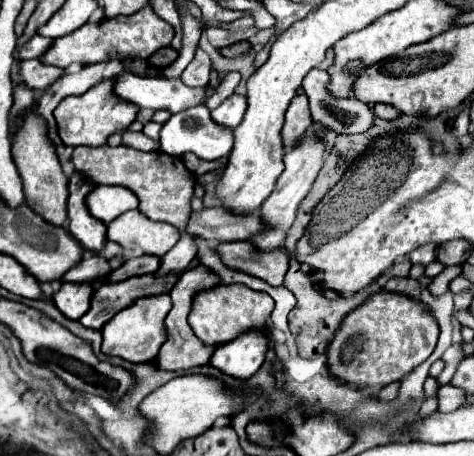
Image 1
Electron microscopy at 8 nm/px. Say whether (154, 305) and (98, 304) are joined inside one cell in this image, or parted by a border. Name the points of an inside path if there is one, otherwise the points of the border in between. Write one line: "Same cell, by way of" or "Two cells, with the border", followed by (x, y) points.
Two cells, with the border (104, 327), (108, 320), (111, 320), (120, 310), (130, 306), (138, 298), (169, 294)

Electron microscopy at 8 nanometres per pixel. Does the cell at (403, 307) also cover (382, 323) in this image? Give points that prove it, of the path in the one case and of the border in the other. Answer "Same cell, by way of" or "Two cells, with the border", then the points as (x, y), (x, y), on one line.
Same cell, by way of (391, 314)

